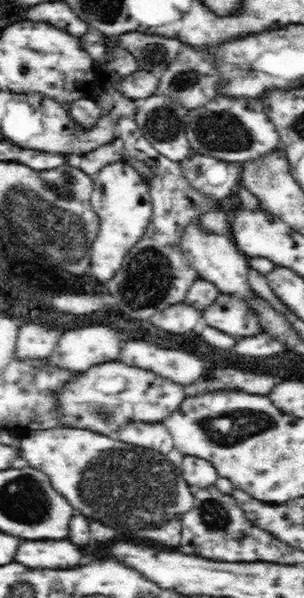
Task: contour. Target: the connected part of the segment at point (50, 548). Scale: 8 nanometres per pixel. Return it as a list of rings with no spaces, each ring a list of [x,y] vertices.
[[[50,540],[50,542],[22,542],[18,548],[16,562],[28,568],[74,568],[82,560],[82,552],[68,540]]]

